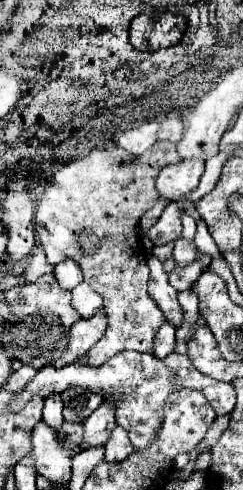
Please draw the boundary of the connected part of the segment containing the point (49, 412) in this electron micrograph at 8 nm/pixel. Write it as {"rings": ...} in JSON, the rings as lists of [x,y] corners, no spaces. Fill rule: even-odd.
{"rings":[[[50,395],[44,399],[44,423],[58,429],[62,425],[62,397],[60,395]]]}

